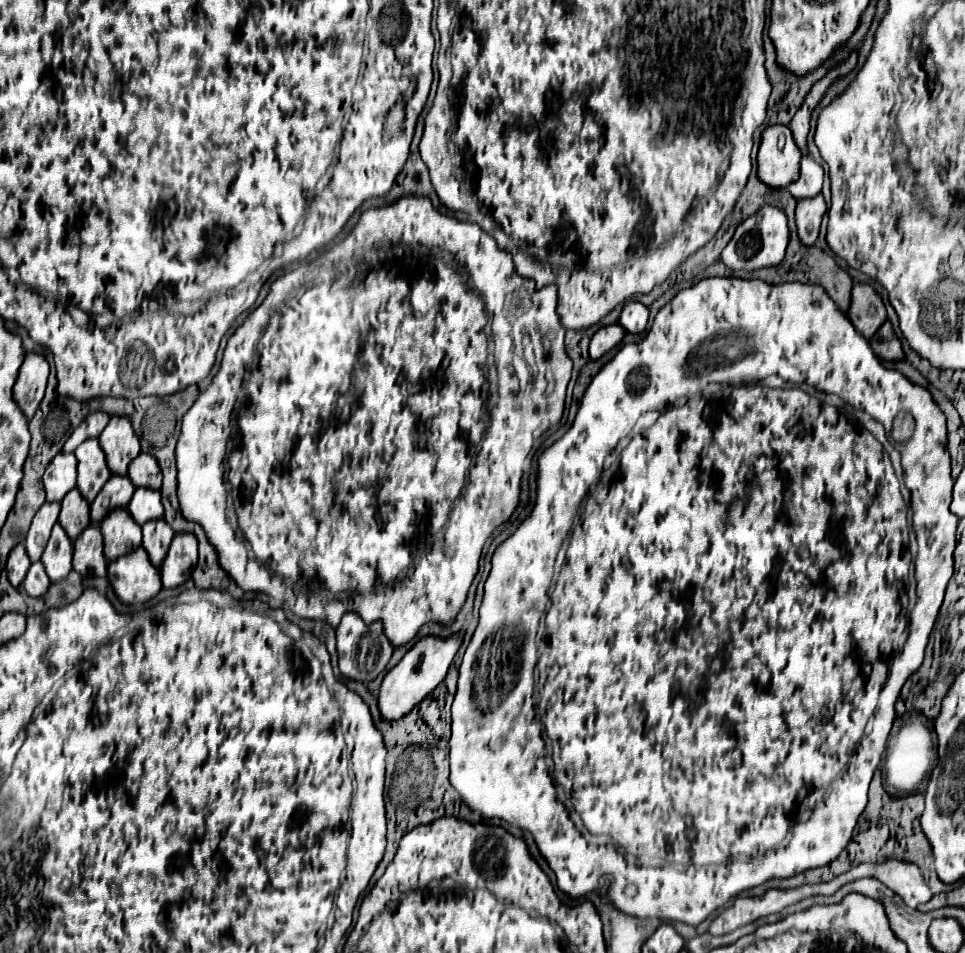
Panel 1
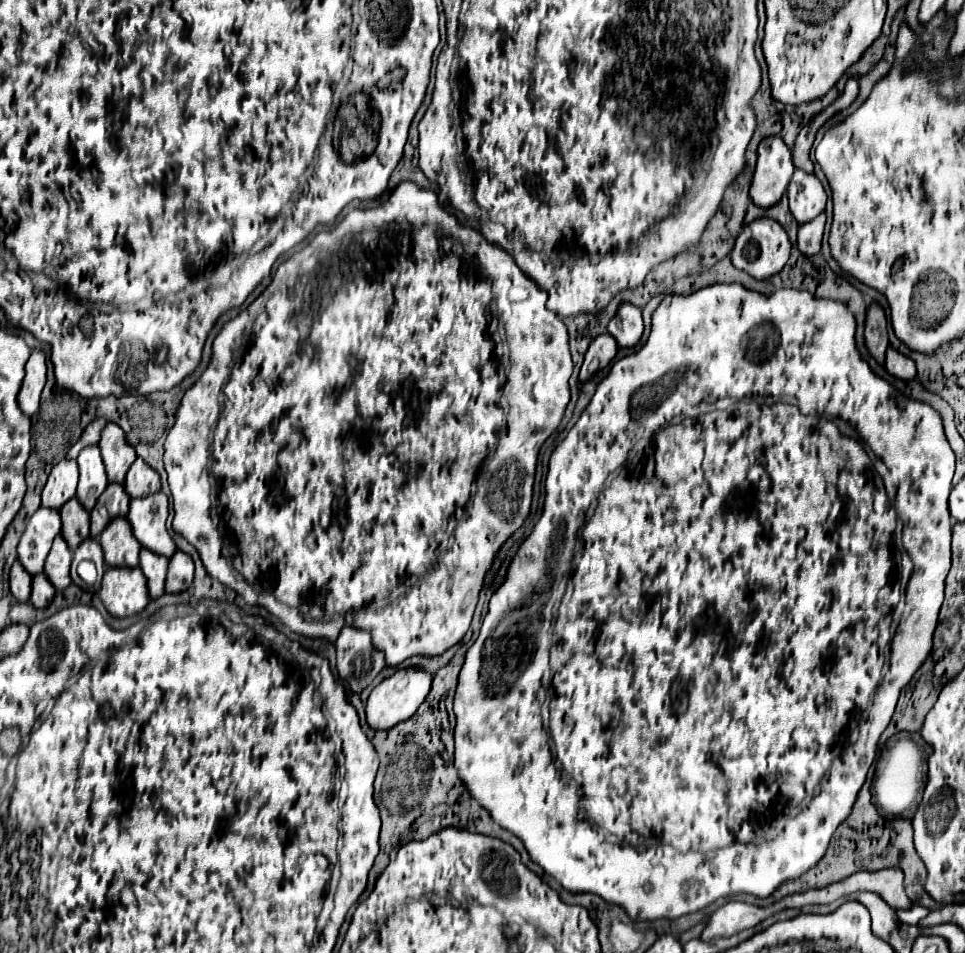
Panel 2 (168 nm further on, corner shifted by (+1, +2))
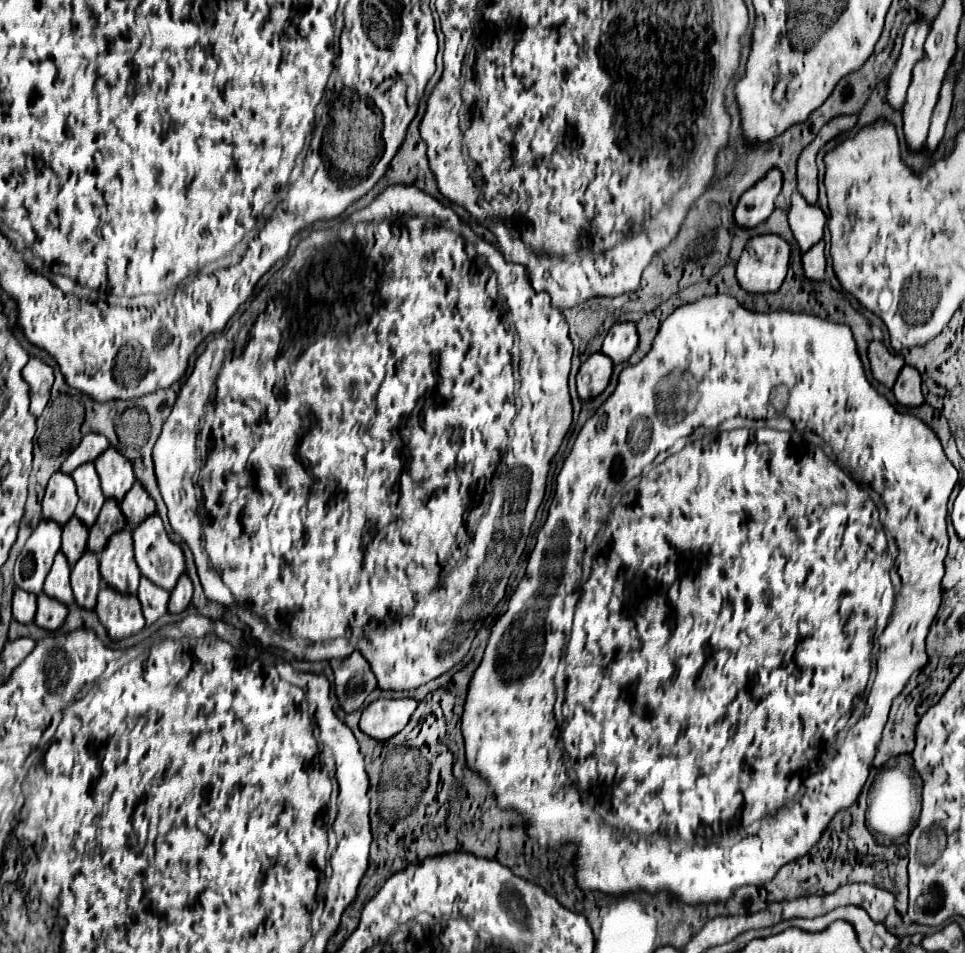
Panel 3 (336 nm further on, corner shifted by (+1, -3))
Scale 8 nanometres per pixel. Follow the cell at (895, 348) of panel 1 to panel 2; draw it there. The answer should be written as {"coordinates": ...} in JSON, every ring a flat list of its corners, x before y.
{"coordinates":[[889,347,889,351,887,351,885,369,889,375,893,375,895,379,901,379,901,381,913,381,915,373,917,373,915,363,909,357,897,353,893,347]]}

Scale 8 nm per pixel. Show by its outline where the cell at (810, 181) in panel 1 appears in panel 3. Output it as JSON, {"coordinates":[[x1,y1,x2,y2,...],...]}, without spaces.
{"coordinates":[[797,190,791,196,789,208,789,226,793,230,795,240,799,242,801,252,809,250,823,238,827,216,817,204,809,204]]}

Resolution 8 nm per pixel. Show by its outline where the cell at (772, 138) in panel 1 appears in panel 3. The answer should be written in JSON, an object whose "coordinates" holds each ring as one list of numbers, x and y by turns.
{"coordinates":[[771,168,755,186,743,192,735,208,735,222,747,228,765,222,775,210,775,200,781,192,781,184,783,184,781,170]]}

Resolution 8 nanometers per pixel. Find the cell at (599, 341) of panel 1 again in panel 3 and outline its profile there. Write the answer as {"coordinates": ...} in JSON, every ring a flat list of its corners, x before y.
{"coordinates":[[603,352,591,354,581,364,579,374,577,374,579,398,589,400,589,398,595,398,597,394,601,394,609,384,611,370,613,370,613,362,609,360,609,356,605,356]]}

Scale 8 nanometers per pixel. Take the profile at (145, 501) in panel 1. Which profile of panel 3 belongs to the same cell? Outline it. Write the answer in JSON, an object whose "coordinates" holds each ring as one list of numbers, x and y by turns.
{"coordinates":[[151,514,137,524,131,534,135,542,135,560,141,574,171,592,179,576,185,572,185,558,181,548,169,540,161,516]]}

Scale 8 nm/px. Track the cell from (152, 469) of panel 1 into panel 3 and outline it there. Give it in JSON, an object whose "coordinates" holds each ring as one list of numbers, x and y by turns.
{"coordinates":[[135,482,133,488,127,492,127,496,121,500,121,510,127,518,127,522,131,526,139,524,139,520,151,516,151,512,155,512,155,502,153,498,147,494,147,490]]}

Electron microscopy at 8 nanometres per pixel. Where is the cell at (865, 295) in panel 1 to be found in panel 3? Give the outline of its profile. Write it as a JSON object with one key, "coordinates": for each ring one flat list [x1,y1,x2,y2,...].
{"coordinates":[[871,340,869,362,871,362,873,378,879,380,887,388,891,388,891,384,895,382,895,376,899,374,899,368,905,364,903,356,891,354,881,340]]}

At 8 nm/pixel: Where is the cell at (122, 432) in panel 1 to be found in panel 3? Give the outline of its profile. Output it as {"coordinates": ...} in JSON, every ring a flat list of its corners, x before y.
{"coordinates":[[109,446,107,452,103,452,95,460,95,468,101,478,103,494,107,498,115,498,117,502,121,502,135,482,135,474,129,458,125,458,113,446]]}

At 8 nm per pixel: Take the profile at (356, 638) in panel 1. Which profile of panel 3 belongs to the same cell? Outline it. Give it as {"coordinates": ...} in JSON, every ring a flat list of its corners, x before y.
{"coordinates":[[355,650,347,658,333,658,331,668,335,674,335,694,339,698,339,706,345,712,359,710,367,694,377,686,369,662,359,650]]}

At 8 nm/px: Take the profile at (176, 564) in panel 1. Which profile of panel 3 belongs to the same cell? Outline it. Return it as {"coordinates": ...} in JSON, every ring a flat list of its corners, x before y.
{"coordinates":[[187,572,179,578,177,586,171,590,171,598,169,598,169,612,177,614,177,612,183,612,187,608,187,604,191,602,191,596,193,596,193,582,191,578,187,576]]}

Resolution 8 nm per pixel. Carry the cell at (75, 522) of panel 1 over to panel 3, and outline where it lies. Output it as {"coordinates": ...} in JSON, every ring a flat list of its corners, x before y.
{"coordinates":[[75,516,69,518,63,524,63,544,61,544,61,552,65,554,65,558,69,560,71,566,87,550,87,536,89,536,89,528,83,522,79,522]]}

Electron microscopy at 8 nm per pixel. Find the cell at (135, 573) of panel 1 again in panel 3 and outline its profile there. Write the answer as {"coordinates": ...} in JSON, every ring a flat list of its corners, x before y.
{"coordinates":[[111,586,101,588,95,612,113,640,137,634,145,626,139,598,133,594,121,594]]}

